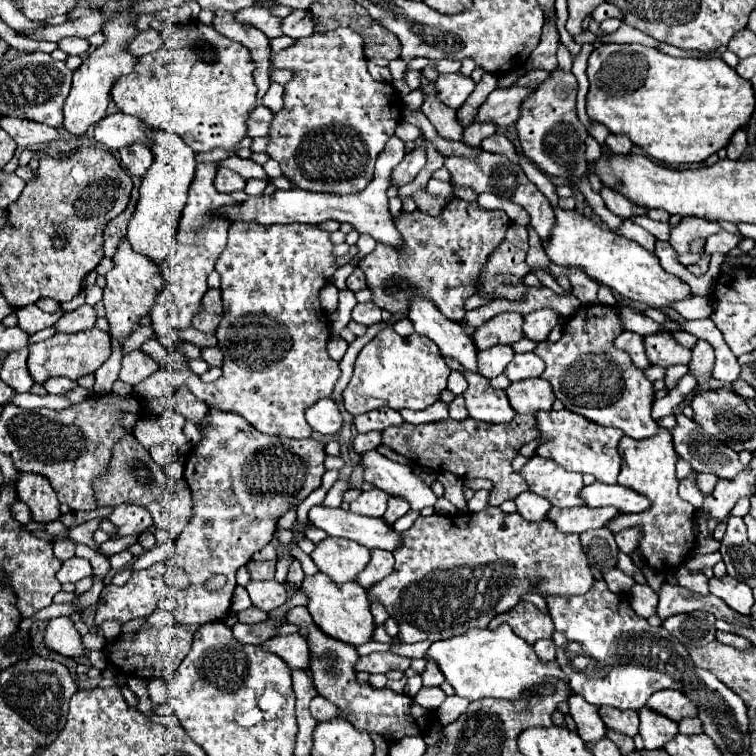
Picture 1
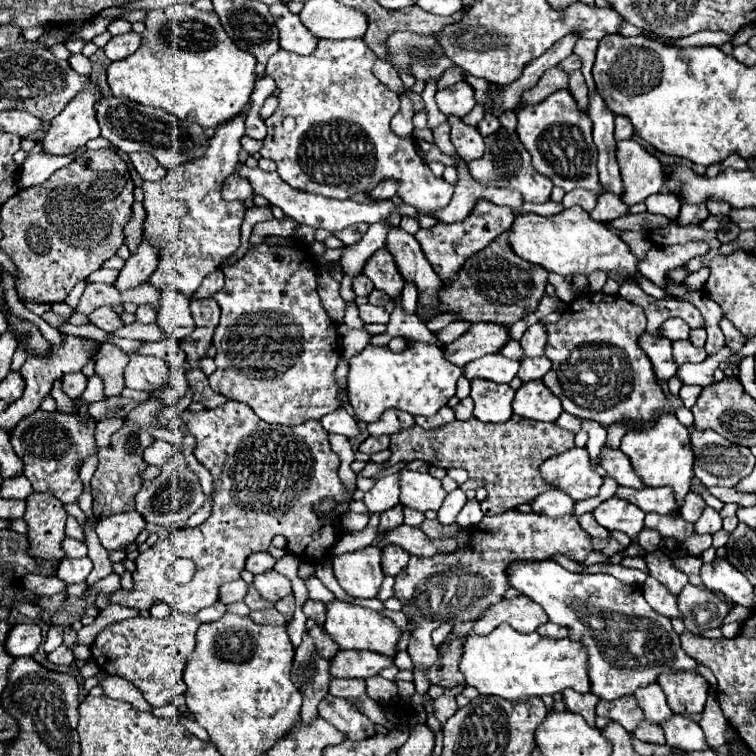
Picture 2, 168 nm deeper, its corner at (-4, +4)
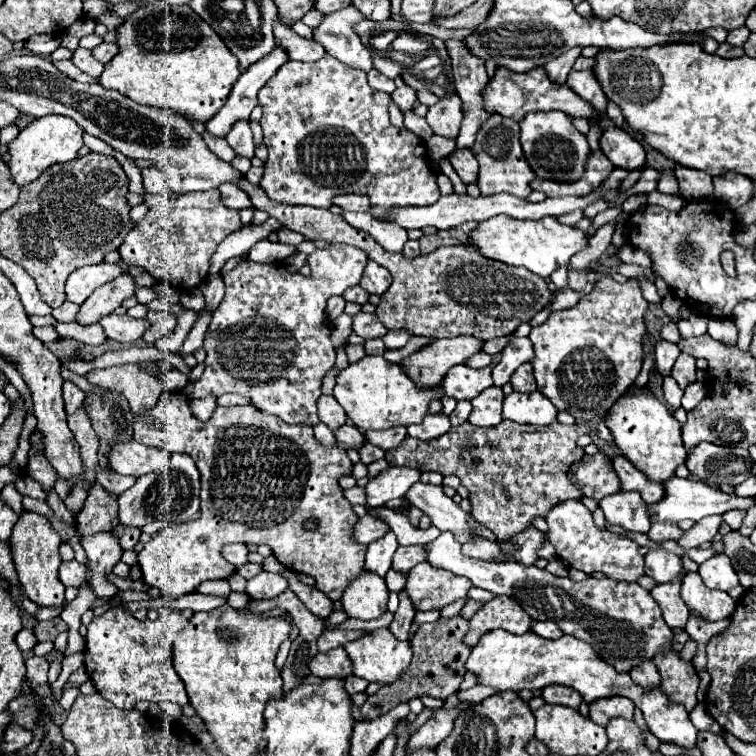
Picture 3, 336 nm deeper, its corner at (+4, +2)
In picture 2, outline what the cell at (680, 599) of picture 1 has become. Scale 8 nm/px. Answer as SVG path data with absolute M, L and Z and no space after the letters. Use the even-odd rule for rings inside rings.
M661 550L647 552L645 562L649 566L649 574L653 578L657 578L673 596L677 596L689 584L689 578L671 564L671 560L665 552L661 552Z

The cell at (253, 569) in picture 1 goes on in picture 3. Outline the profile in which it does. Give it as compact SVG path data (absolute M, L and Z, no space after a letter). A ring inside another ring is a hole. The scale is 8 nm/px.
M227 544L227 546L223 546L223 550L221 550L221 554L223 554L223 558L227 560L227 562L231 562L233 566L243 566L243 564L247 564L247 546L245 544Z

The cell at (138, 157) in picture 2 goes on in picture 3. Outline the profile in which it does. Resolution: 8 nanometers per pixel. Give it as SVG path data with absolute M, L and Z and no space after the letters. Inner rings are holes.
M143 168L143 186L149 194L167 194L169 186L167 186L167 178L163 178L163 172L159 172L157 168Z

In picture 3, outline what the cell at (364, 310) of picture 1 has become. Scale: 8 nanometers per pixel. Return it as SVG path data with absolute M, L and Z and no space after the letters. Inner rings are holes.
M359 312L357 316L353 316L353 332L369 340L369 338L383 338L387 334L387 328L375 318L375 314Z

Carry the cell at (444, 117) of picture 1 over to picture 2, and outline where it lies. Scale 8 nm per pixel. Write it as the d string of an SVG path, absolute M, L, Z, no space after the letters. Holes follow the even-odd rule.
M449 116L447 124L451 126L451 142L463 160L471 162L471 160L483 156L483 150L485 150L483 136L479 134L479 130L475 126L467 126L457 116Z

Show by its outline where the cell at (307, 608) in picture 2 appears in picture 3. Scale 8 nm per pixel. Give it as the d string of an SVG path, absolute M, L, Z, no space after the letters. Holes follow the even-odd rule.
M291 570L283 572L285 578L289 578L289 588L299 596L299 600L319 618L327 618L333 610L333 602L327 598L327 594L323 594L321 590L317 590L315 586L305 586L303 582L299 582L295 578L295 574Z

